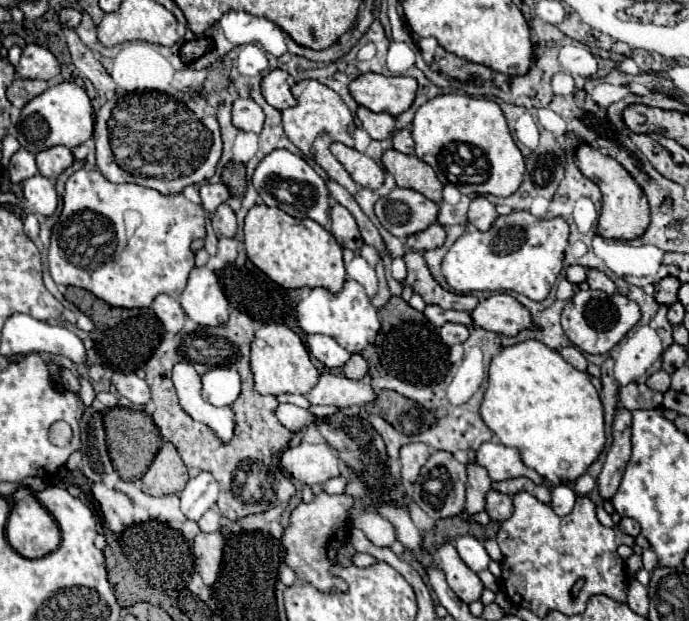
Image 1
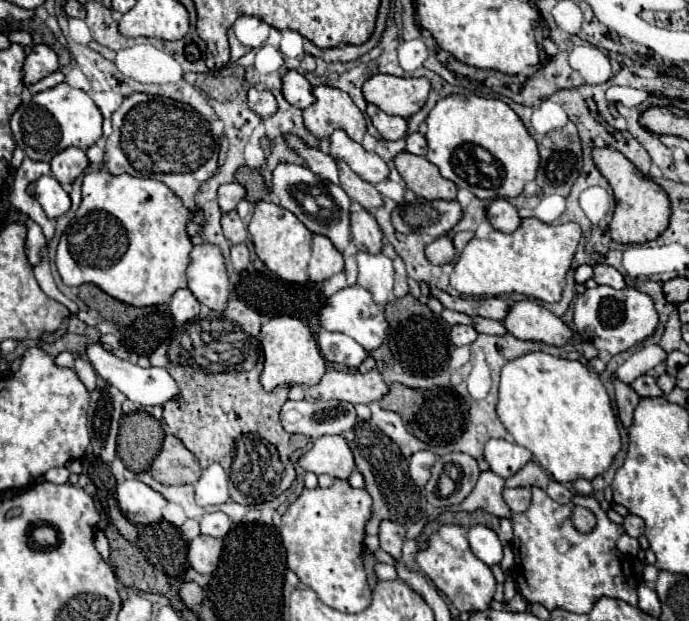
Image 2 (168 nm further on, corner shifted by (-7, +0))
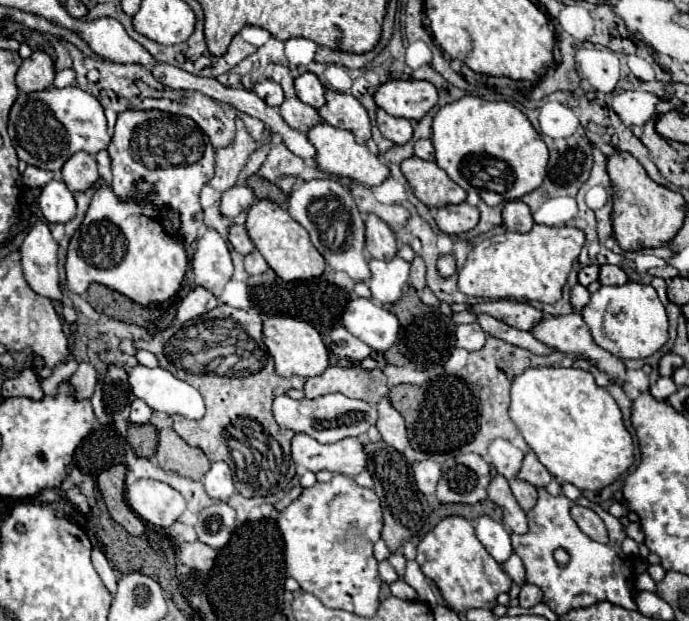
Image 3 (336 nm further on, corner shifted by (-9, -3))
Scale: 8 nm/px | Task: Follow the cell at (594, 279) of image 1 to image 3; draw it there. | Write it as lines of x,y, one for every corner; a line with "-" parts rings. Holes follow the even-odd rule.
611,264
601,266
601,270
599,270
601,286
623,286
625,282
627,282
627,276
619,266
611,266

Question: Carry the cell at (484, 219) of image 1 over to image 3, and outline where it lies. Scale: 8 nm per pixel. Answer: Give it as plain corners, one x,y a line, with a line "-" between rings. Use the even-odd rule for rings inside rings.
513,200
507,202
503,208
503,226
507,230
513,232
529,232
533,226
533,218
531,218
531,210
527,204
523,204
521,200

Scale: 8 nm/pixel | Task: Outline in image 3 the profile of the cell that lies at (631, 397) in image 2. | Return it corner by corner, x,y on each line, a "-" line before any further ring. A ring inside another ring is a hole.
573,312
573,314
567,314
567,316
543,316
543,320
539,320
539,324
535,324
535,328
531,328
531,334
539,342
547,344
549,348
555,348
555,350
565,352
565,354
573,354
575,358
585,358
593,366
597,366
603,372
607,372
615,384
619,384
619,386
625,384
625,380
627,380
625,372
627,370
625,370
623,362
619,358
615,358
611,352
607,352
605,348
601,348
601,346
595,344
595,340
591,338
591,332
587,328
587,324
581,318
581,314

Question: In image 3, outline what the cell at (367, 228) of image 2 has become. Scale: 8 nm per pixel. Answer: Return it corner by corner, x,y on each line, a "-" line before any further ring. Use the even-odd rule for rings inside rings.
367,214
365,218
367,232
367,252
377,260
391,260
397,254
397,242
393,230
375,214

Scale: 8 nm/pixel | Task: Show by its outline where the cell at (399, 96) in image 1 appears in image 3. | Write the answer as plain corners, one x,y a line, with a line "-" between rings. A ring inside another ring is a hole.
389,80
377,88
375,104
389,116
421,120
437,104
437,90
425,80

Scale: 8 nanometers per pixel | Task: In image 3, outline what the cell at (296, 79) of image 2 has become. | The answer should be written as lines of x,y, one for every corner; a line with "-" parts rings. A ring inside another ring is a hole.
305,72
295,80
295,90
303,104
311,104
313,108
321,108
325,104
325,88
311,72

